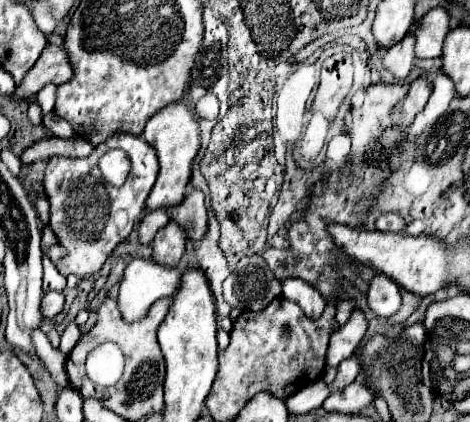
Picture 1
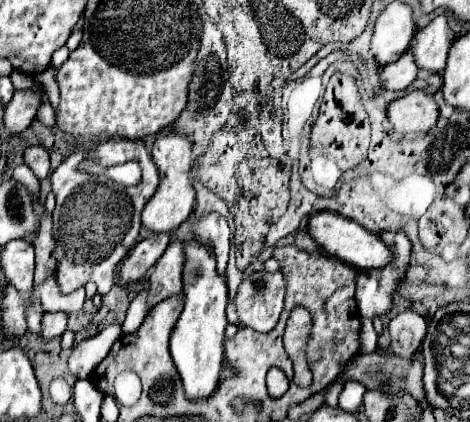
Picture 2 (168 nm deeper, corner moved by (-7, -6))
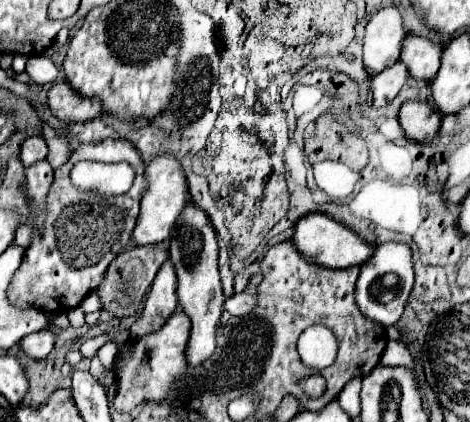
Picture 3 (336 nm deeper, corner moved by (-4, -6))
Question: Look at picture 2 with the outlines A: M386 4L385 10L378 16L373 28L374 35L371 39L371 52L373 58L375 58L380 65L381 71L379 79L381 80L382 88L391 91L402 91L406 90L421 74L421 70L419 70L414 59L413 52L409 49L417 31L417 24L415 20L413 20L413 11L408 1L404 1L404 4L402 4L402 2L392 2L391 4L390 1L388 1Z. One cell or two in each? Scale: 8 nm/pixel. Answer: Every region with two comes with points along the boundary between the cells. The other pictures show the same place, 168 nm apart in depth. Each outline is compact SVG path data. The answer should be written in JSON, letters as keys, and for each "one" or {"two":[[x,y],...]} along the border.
{"A":{"two":[[409,49],[393,61],[380,67]]}}

